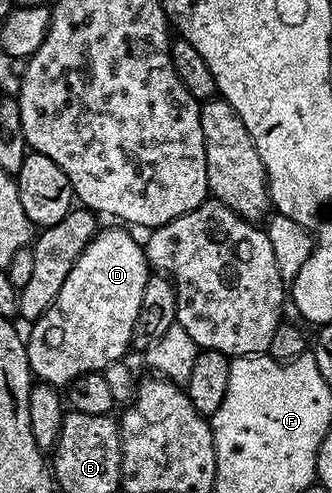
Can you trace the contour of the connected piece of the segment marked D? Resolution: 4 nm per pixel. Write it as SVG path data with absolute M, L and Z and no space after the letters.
M124 227L100 229L92 240L81 250L65 286L57 294L54 302L47 307L45 314L30 325L31 333L26 333L27 357L32 377L36 381L52 386L66 386L86 372L102 372L115 360L126 357L127 348L132 347L133 326L137 313L141 310L141 298L145 294L145 282L149 275L147 255L144 245L139 244Z

